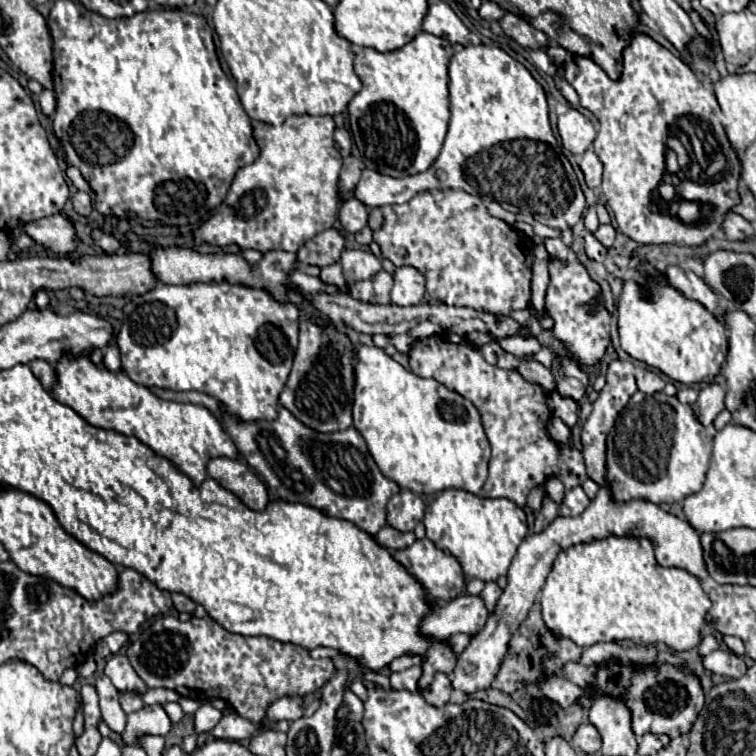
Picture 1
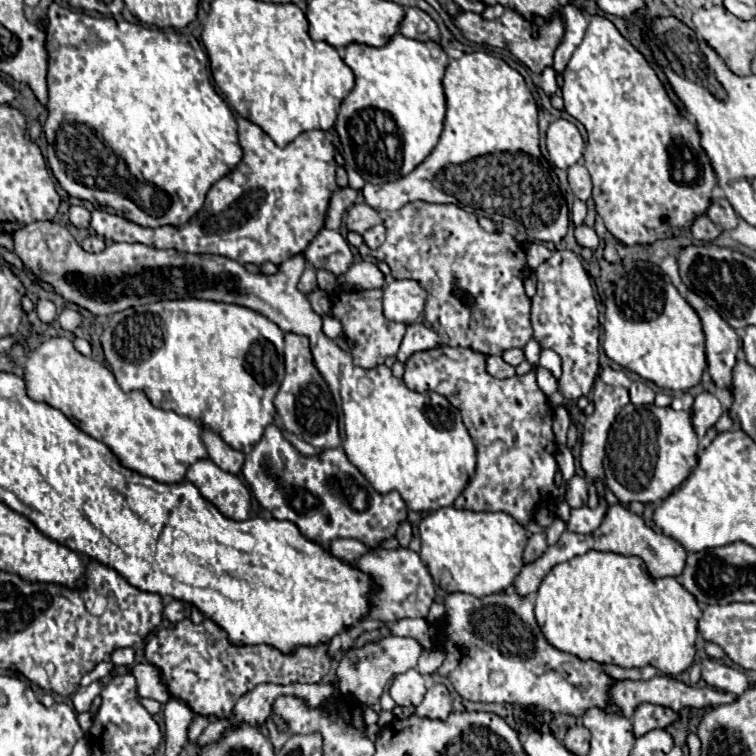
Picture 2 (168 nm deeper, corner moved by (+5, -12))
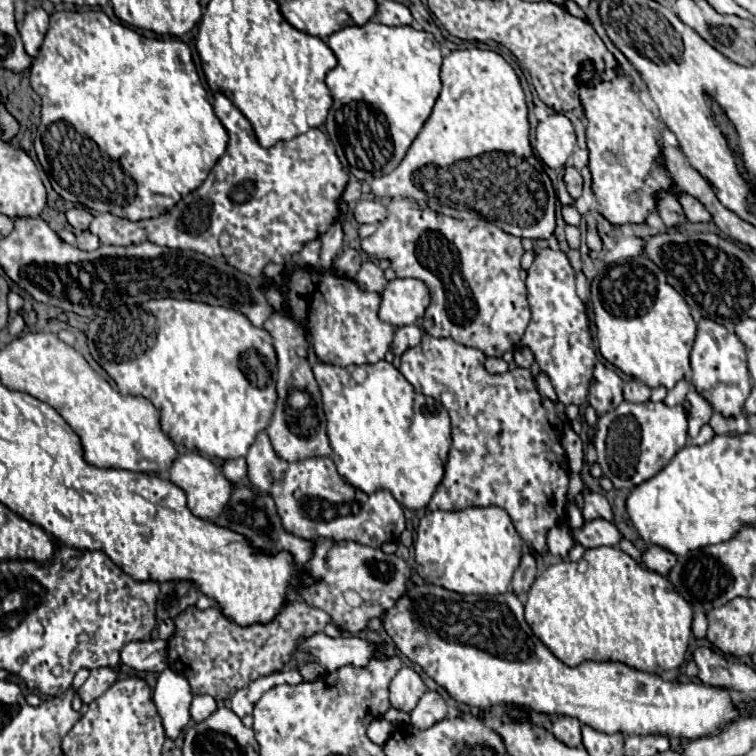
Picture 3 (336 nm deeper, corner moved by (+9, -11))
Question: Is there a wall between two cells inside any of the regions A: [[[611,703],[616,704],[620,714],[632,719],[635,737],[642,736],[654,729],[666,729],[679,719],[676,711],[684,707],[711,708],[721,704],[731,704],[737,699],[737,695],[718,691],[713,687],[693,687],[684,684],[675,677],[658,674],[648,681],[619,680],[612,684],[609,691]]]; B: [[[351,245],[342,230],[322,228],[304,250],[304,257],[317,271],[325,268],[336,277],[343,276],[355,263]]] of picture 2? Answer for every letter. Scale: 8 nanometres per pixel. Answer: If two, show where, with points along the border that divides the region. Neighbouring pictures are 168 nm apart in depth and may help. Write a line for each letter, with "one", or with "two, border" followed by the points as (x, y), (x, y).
A: two, border (675, 711), (664, 705), (644, 702), (634, 710), (632, 718)
B: one

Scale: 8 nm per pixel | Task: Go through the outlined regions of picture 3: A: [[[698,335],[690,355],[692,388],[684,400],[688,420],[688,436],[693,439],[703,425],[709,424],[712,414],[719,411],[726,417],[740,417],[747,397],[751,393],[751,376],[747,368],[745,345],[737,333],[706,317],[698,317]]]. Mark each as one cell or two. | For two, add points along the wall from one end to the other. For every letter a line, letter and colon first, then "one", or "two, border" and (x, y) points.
A: two, border (691, 388), (695, 389), (715, 411)

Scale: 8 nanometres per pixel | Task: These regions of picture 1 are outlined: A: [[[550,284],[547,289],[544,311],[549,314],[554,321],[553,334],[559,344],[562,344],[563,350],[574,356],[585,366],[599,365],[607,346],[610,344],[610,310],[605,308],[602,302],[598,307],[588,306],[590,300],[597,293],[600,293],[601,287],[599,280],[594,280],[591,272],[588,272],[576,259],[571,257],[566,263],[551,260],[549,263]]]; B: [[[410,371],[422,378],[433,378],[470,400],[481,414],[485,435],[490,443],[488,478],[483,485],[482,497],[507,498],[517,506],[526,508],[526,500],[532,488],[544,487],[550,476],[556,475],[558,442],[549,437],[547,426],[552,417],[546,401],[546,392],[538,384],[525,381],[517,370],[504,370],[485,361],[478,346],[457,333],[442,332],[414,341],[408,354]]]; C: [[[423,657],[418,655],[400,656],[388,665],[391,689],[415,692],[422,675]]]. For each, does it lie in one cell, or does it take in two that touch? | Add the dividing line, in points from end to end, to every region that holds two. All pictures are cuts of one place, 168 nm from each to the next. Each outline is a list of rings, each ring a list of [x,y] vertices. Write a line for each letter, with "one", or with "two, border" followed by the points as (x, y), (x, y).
A: one
B: one
C: two, border (420, 665), (411, 665), (400, 671), (389, 673)

